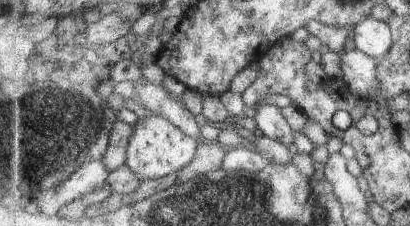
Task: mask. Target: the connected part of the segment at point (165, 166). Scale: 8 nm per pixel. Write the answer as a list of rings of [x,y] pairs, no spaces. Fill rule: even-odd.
[[[160,115],[152,116],[147,120],[139,119],[128,145],[126,165],[141,181],[150,178],[164,178],[183,170],[196,158],[199,142],[191,135],[184,134],[180,127]]]

